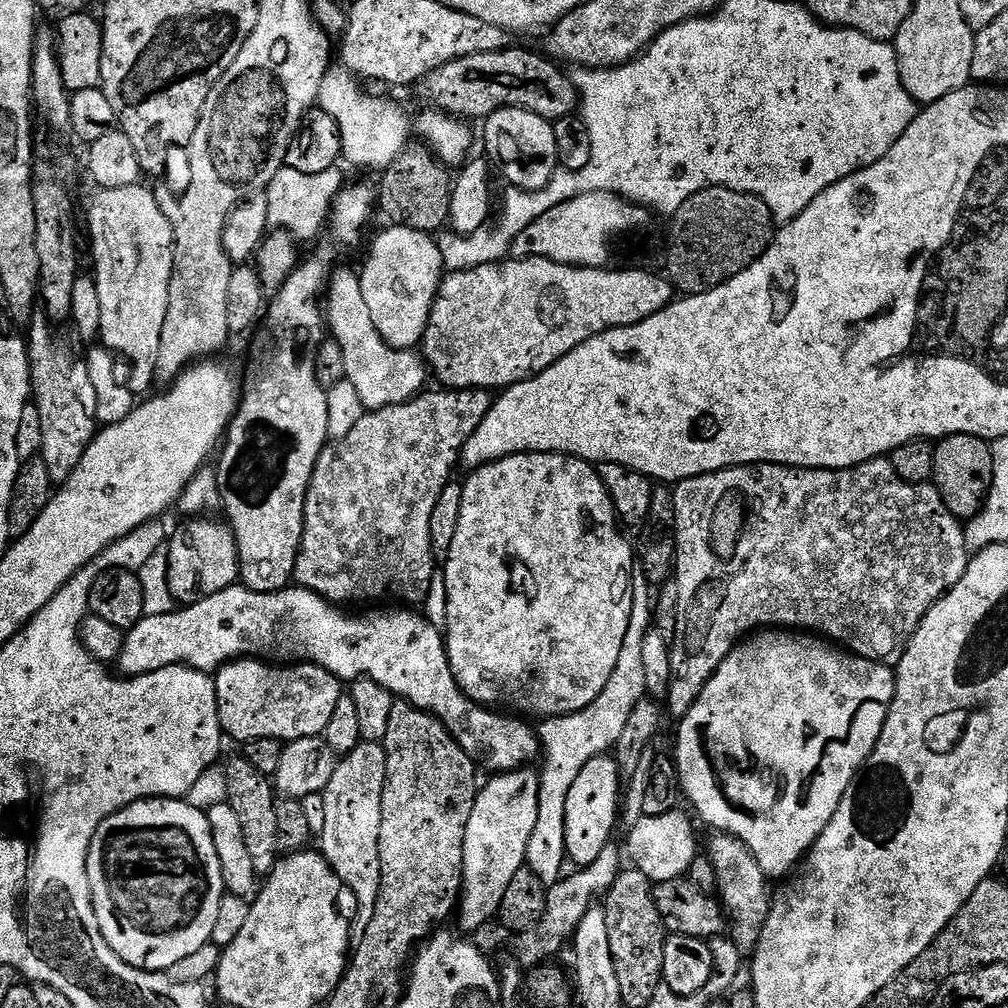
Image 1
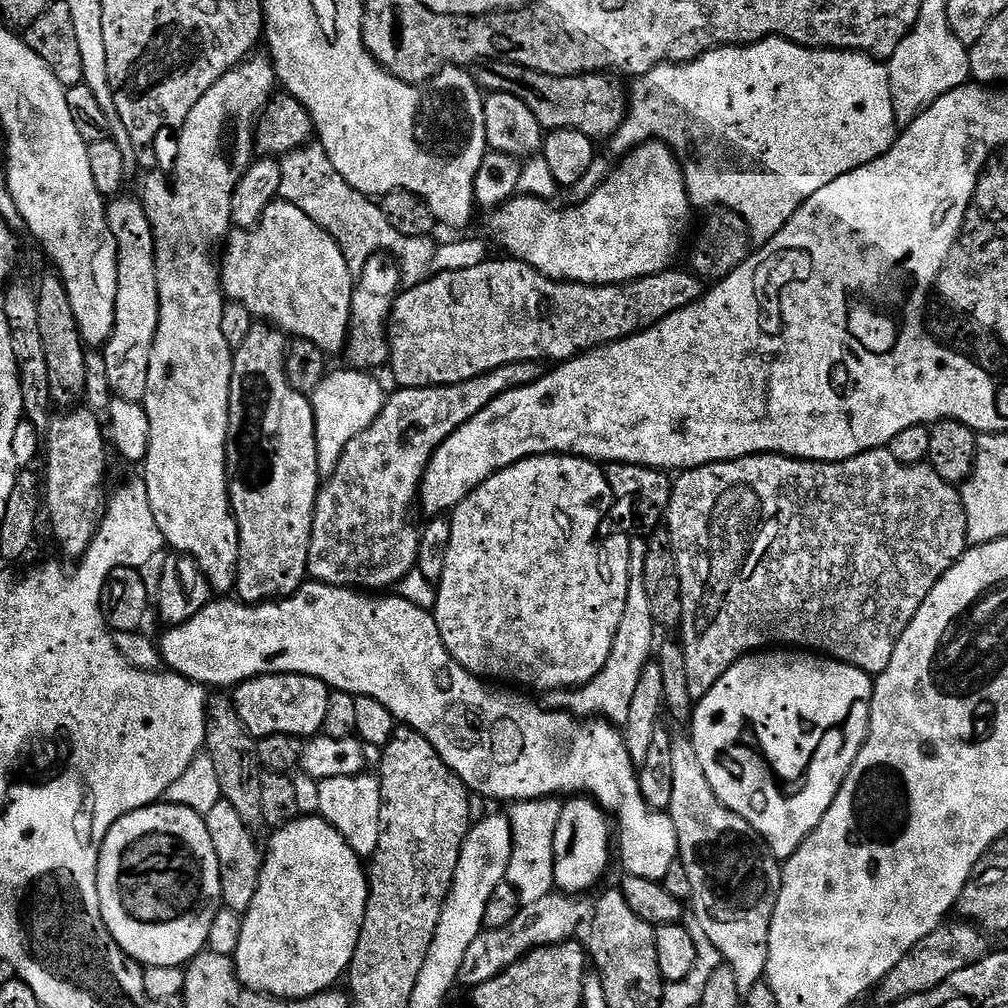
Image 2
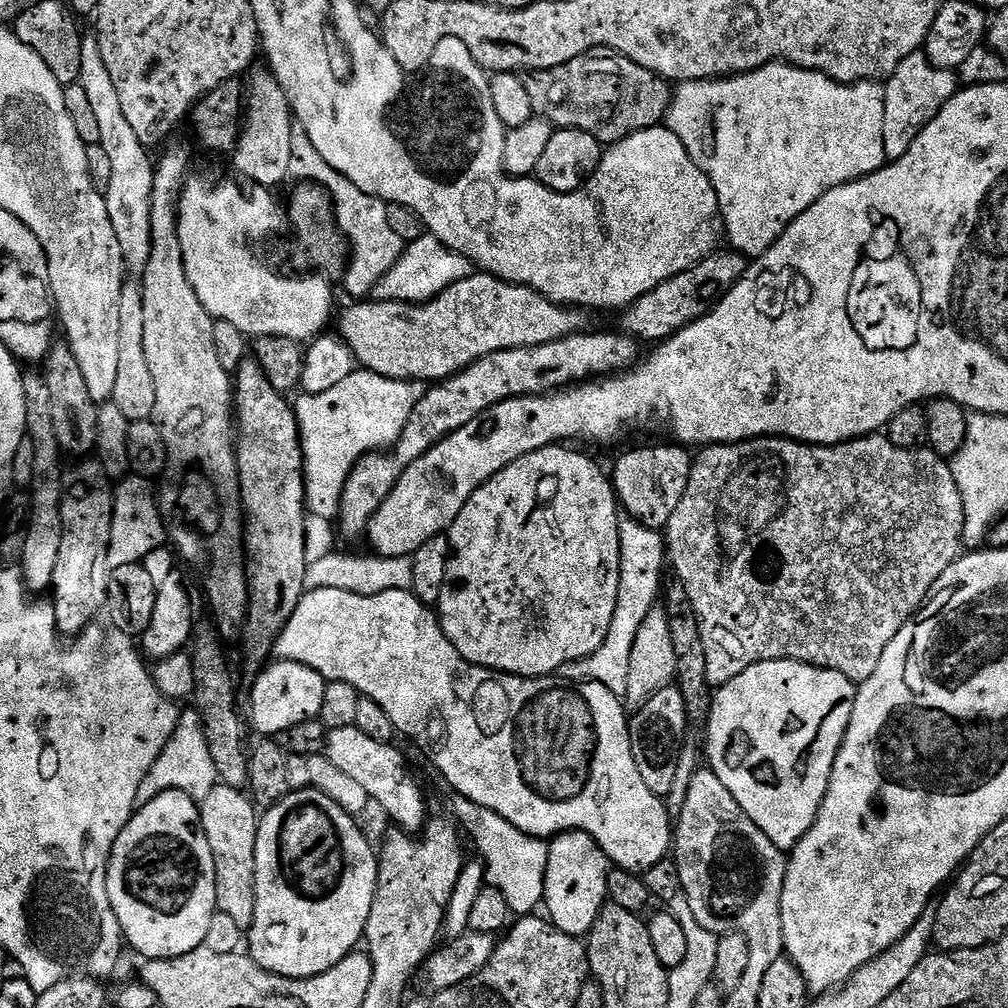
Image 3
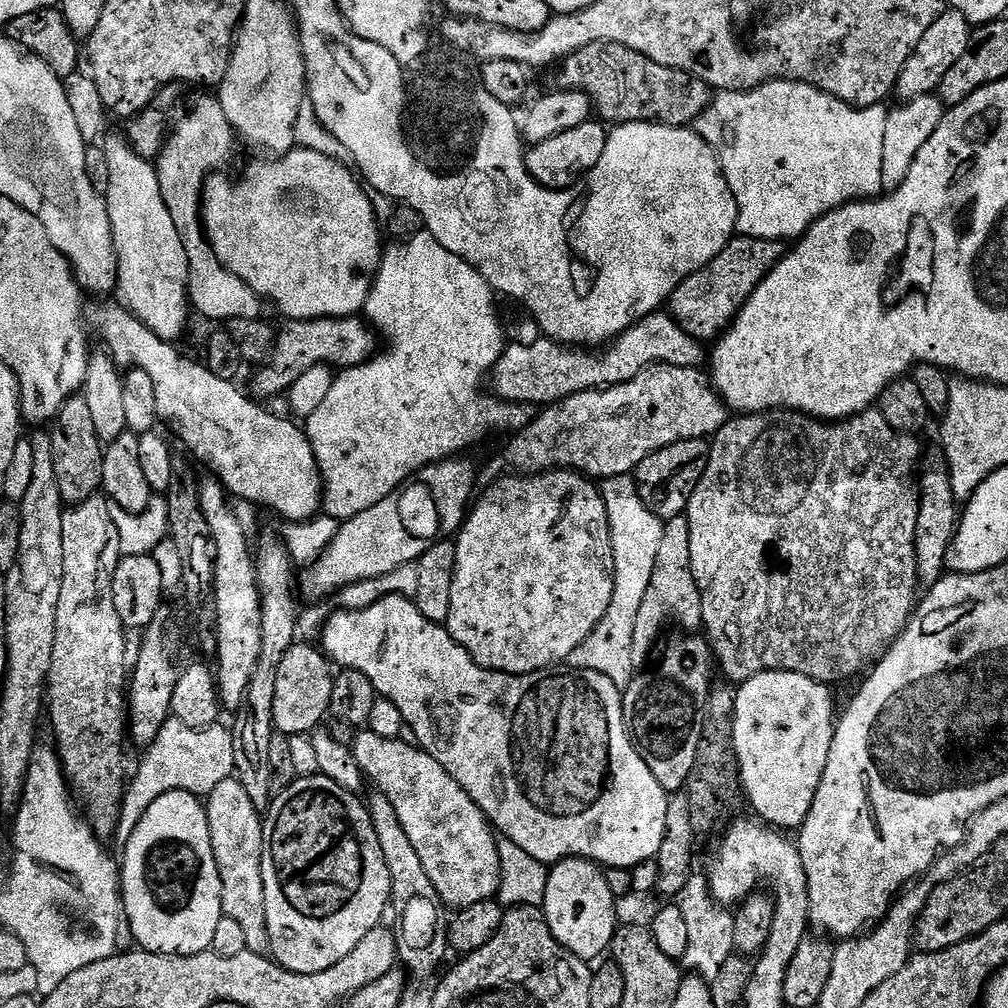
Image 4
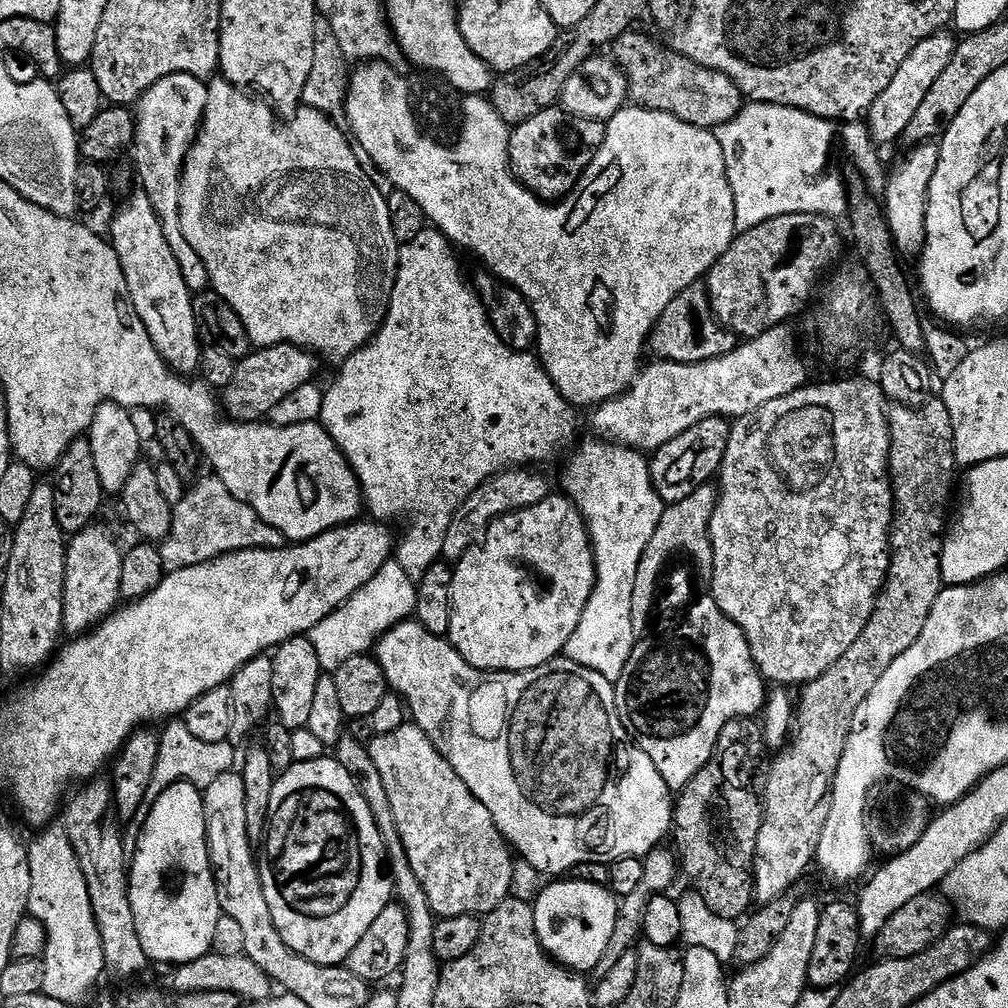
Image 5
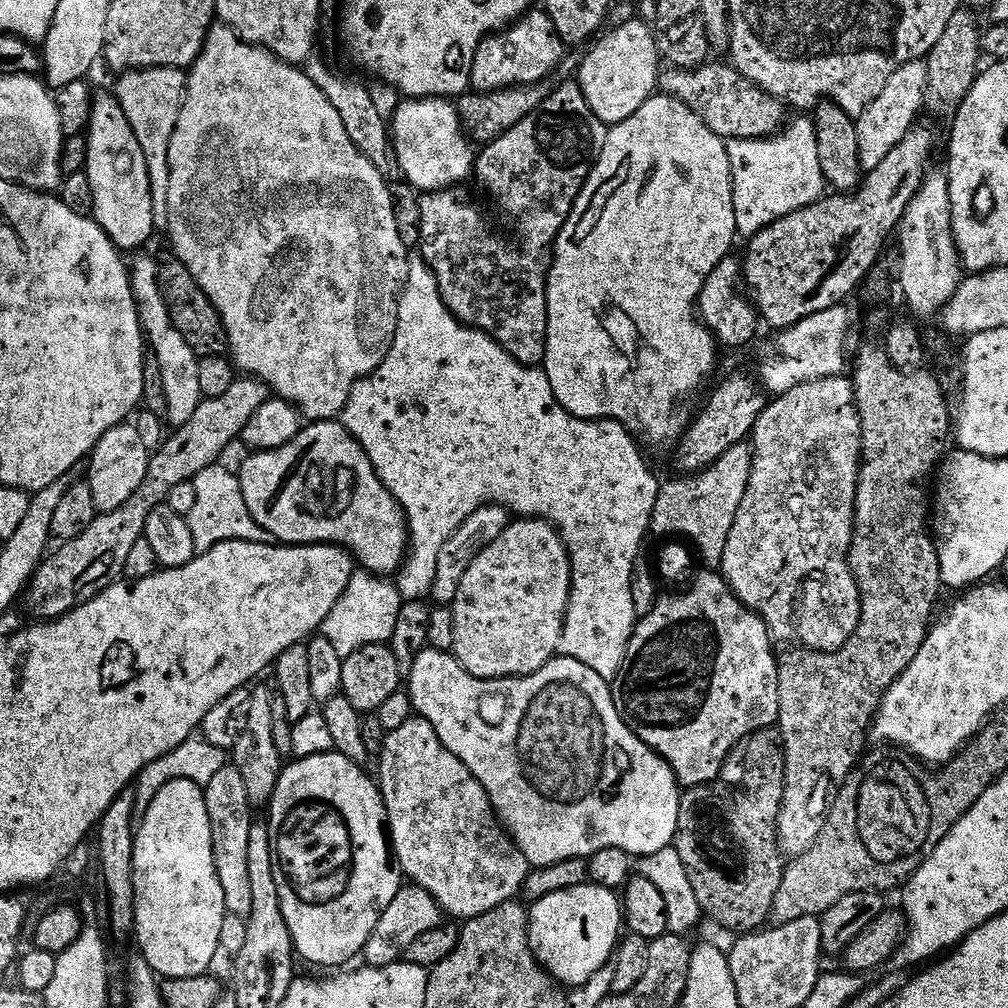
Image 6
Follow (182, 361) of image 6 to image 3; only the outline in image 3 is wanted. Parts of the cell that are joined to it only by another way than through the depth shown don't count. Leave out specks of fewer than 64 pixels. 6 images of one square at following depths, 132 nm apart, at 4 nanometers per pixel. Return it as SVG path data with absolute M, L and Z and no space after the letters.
M92 34L85 35L82 42L82 74L78 82L82 90L86 90L94 109L100 130L99 144L110 157L110 186L103 189L106 210L110 214L114 234L118 234L118 246L122 246L125 265L140 274L148 265L152 249L152 191L156 170L154 160L148 157L151 156L149 149L145 148L142 142L138 142L138 134L134 134L126 113L122 111L118 90L110 79L110 70L106 70L102 50Z

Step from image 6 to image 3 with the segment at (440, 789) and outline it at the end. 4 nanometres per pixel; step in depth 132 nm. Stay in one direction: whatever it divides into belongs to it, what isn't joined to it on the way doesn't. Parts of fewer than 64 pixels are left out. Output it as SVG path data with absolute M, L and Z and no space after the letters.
M355 726L351 728L333 728L328 736L326 755L338 770L350 778L355 778L366 789L369 801L380 808L393 820L393 825L399 826L409 834L416 834L425 827L429 819L428 804L424 801L424 792L408 765L408 760L396 749L395 743L383 744L374 742L374 738L366 738L362 730Z

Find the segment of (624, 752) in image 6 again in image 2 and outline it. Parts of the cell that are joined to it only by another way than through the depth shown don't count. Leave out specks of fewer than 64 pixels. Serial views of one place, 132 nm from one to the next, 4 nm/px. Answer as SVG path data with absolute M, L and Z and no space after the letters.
M305 582L299 592L287 596L285 600L275 602L245 604L236 598L213 599L202 610L198 610L198 614L194 614L194 618L181 624L173 624L167 631L168 633L162 638L159 637L158 640L161 661L171 671L184 676L187 680L193 680L196 684L203 684L212 690L232 690L237 684L253 680L259 676L277 676L283 672L293 672L299 676L318 678L322 683L327 684L329 689L349 692L354 697L373 696L375 700L382 702L382 706L386 706L386 710L390 710L390 714L395 718L397 725L413 728L415 732L422 734L430 742L430 746L434 746L434 750L438 750L442 762L446 762L446 766L450 766L450 770L454 770L454 774L458 774L458 778L468 787L469 793L475 794L477 797L479 797L478 795L489 796L492 800L537 800L537 802L543 801L545 798L564 798L569 794L583 794L585 797L595 800L605 813L614 817L614 820L614 815L616 815L616 820L620 823L620 860L624 863L623 871L625 873L637 875L638 878L662 882L666 878L666 870L670 870L670 866L677 863L679 846L674 822L668 817L667 811L651 808L646 802L646 798L642 798L637 765L632 763L630 754L626 750L624 733L617 725L603 718L577 718L571 712L563 710L544 712L542 705L535 704L534 701L527 700L526 697L519 696L516 692L507 692L504 689L507 687L485 682L473 672L466 671L446 650L446 646L442 642L442 634L438 634L435 615L431 611L420 609L404 597L397 594L365 594L363 591L353 590L351 587Z

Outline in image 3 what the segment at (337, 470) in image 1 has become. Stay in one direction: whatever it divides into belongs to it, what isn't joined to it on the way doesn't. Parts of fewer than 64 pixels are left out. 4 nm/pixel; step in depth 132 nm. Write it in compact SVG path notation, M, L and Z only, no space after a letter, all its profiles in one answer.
M585 330L576 332L573 336L558 338L554 342L546 342L542 346L526 346L525 348L515 348L514 350L498 350L494 354L486 354L486 358L474 361L469 368L462 368L454 376L447 380L439 381L435 386L429 387L424 393L424 397L413 405L412 414L408 419L408 425L404 427L399 442L391 450L381 450L371 452L368 456L363 456L356 463L354 470L346 486L340 506L338 517L338 532L341 537L348 540L356 540L365 535L368 530L370 518L386 502L390 490L402 478L402 474L422 454L426 454L440 440L445 440L452 432L457 432L466 422L478 418L486 410L490 410L498 402L511 400L513 396L546 396L550 392L559 392L561 388L567 388L577 382L588 382L593 378L607 378L621 372L627 372L641 359L641 345L635 336L625 334L623 331L616 332L592 332Z

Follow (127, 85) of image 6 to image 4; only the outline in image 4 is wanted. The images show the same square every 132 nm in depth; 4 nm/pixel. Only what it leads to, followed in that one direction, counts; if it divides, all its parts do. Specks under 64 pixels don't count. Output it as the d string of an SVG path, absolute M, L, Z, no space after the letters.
M215 95L204 96L184 117L175 121L169 131L164 148L154 163L158 174L158 186L162 186L162 199L166 201L166 210L182 234L182 246L186 246L188 263L188 298L193 309L196 308L208 320L227 322L238 318L261 319L262 301L260 295L242 278L238 278L212 252L208 238L204 234L202 223L202 201L204 184L232 156L232 147L238 144L238 137L232 131L230 118L222 110Z

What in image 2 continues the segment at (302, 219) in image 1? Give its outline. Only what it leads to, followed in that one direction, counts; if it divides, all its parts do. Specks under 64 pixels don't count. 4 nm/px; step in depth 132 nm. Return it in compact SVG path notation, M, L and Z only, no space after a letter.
M309 142L296 148L287 153L279 161L279 165L282 170L279 199L298 206L298 210L302 210L318 226L322 226L322 230L330 233L334 242L338 242L338 246L346 258L346 266L350 266L352 273L359 274L366 266L366 262L370 262L370 258L387 254L399 268L404 288L413 288L428 279L432 259L438 247L437 241L432 236L407 236L394 230L394 226L390 226L386 214L380 209L379 203L373 197L364 196L358 190L354 190L354 186L350 186L350 182L346 182L346 178L342 178L342 174L338 174L338 170L334 170L334 162L330 162L322 145L318 142Z

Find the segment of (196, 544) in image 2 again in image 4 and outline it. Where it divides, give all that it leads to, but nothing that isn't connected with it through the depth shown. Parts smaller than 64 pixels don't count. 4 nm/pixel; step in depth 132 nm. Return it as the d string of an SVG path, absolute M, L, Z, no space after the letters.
M215 478L206 479L199 485L201 509L208 520L208 531L211 539L216 539L216 554L214 553L214 627L216 629L217 649L214 653L214 675L216 689L220 692L220 702L229 713L240 711L246 698L246 690L250 690L250 678L258 664L258 654L262 652L262 614L260 613L260 587L256 584L256 565L254 552L248 549L249 537L243 526L238 522L229 493L223 484Z

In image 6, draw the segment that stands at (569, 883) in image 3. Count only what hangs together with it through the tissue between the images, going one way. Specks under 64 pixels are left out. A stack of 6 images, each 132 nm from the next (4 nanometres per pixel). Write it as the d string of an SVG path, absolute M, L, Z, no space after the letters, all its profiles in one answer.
M591 882L551 893L533 903L528 913L528 941L532 952L553 980L564 986L586 982L590 974L609 963L621 936L621 897L613 889Z

